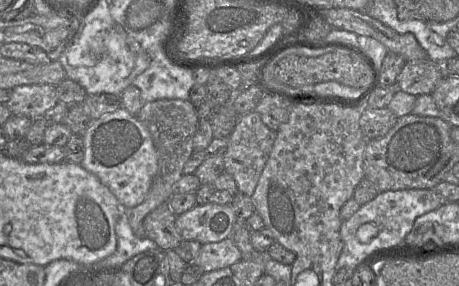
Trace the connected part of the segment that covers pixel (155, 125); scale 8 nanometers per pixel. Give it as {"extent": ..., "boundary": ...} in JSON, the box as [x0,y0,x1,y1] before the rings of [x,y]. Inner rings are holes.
{"extent":[123,99,199,238],"boundary":[[[162,99],[143,104],[137,115],[138,120],[148,129],[152,137],[157,156],[158,171],[145,200],[133,207],[123,209],[123,214],[135,236],[146,238],[144,220],[148,214],[172,197],[172,187],[184,175],[183,168],[193,154],[193,138],[197,131],[199,118],[197,108],[190,102],[179,99]]]}

